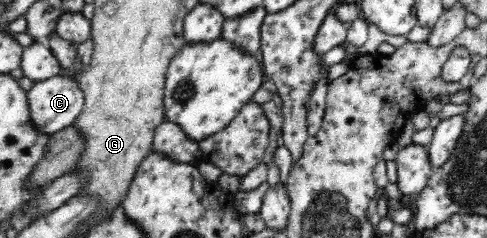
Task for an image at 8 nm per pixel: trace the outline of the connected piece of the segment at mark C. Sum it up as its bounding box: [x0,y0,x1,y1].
[27,74,85,135]

